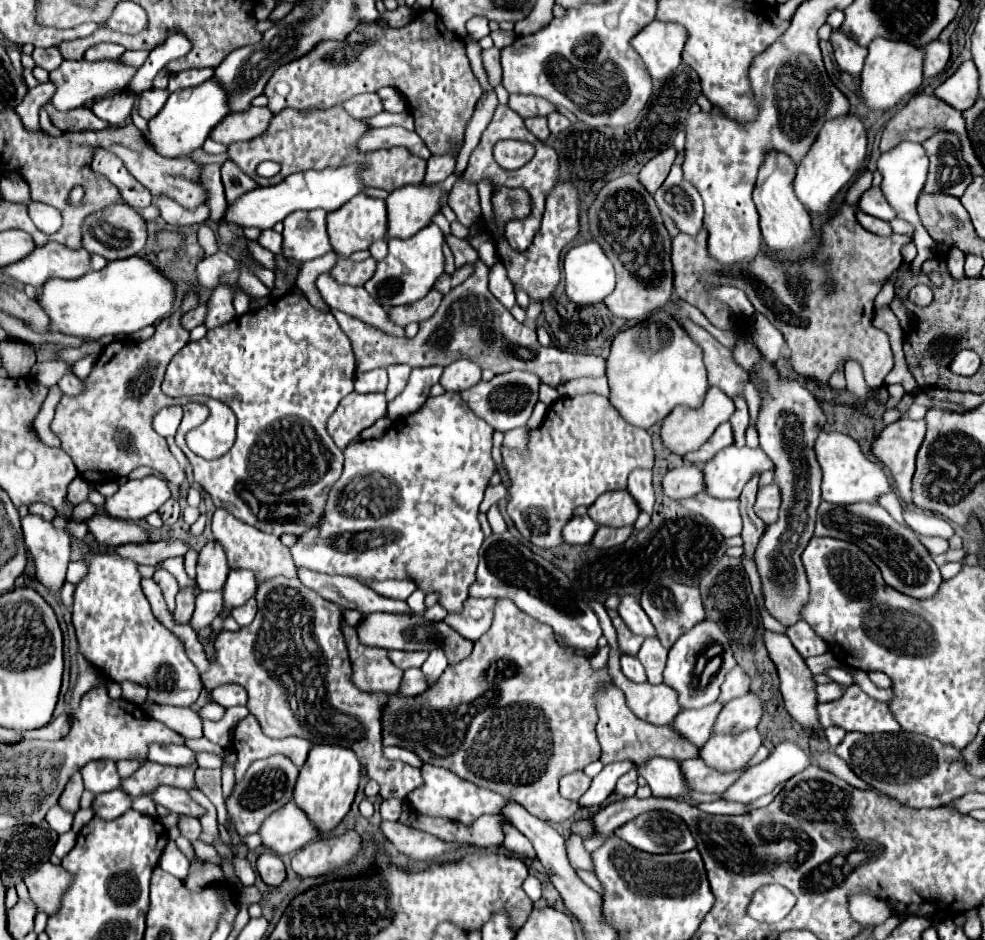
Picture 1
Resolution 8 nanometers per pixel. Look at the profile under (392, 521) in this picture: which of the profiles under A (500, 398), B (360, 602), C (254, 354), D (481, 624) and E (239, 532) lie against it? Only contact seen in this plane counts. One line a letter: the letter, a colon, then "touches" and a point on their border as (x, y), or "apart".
A: touches (475, 412)
B: touches (331, 574)
C: touches (327, 496)
D: touches (462, 607)
E: touches (292, 558)

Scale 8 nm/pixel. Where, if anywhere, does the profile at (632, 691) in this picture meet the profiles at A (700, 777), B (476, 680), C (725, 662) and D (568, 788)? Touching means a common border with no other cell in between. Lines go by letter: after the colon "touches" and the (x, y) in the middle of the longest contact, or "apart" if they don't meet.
A: apart
B: touches (608, 674)
C: touches (676, 693)
D: apart

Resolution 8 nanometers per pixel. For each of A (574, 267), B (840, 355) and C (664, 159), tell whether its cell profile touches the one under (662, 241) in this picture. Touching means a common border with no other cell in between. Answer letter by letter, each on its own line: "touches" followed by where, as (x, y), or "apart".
A: touches (611, 264)
B: touches (672, 268)
C: touches (643, 185)

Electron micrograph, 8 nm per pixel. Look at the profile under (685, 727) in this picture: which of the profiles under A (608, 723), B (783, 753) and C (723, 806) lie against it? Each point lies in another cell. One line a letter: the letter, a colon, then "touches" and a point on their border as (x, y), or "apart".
A: touches (684, 736)
B: apart
C: apart

